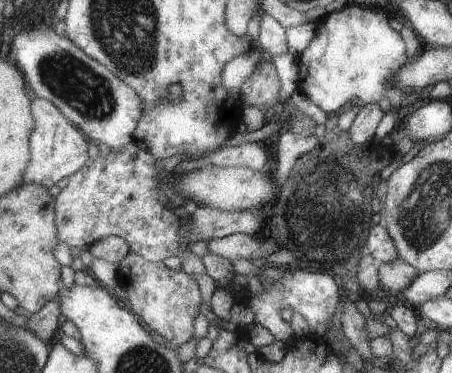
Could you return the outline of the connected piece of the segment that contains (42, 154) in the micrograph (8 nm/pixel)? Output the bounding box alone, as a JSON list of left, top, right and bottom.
[24,98,89,188]

